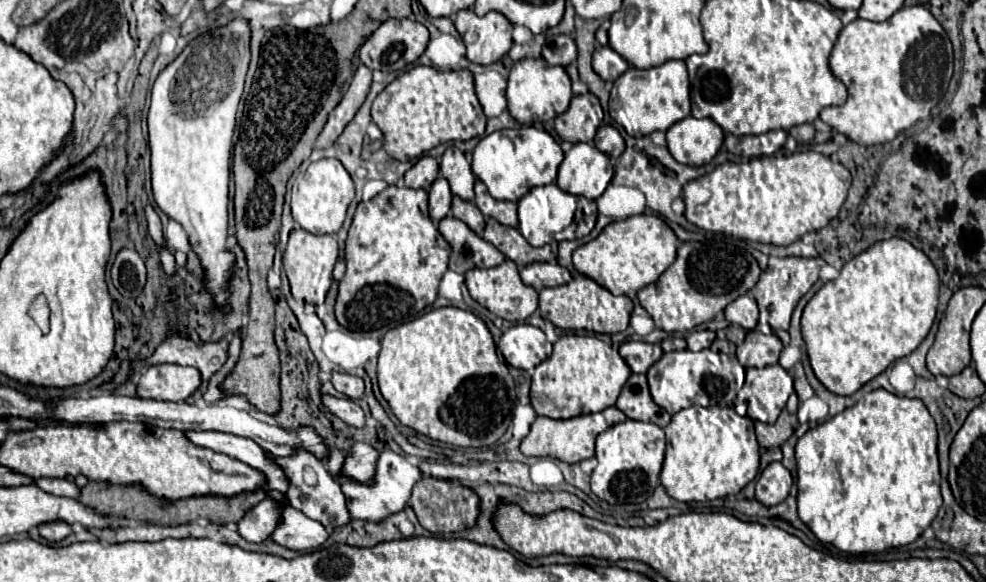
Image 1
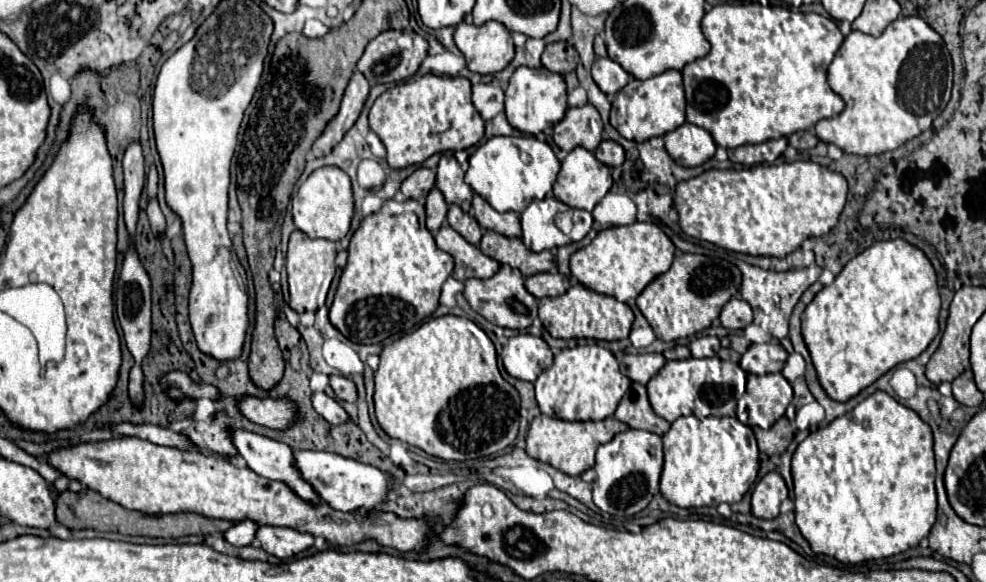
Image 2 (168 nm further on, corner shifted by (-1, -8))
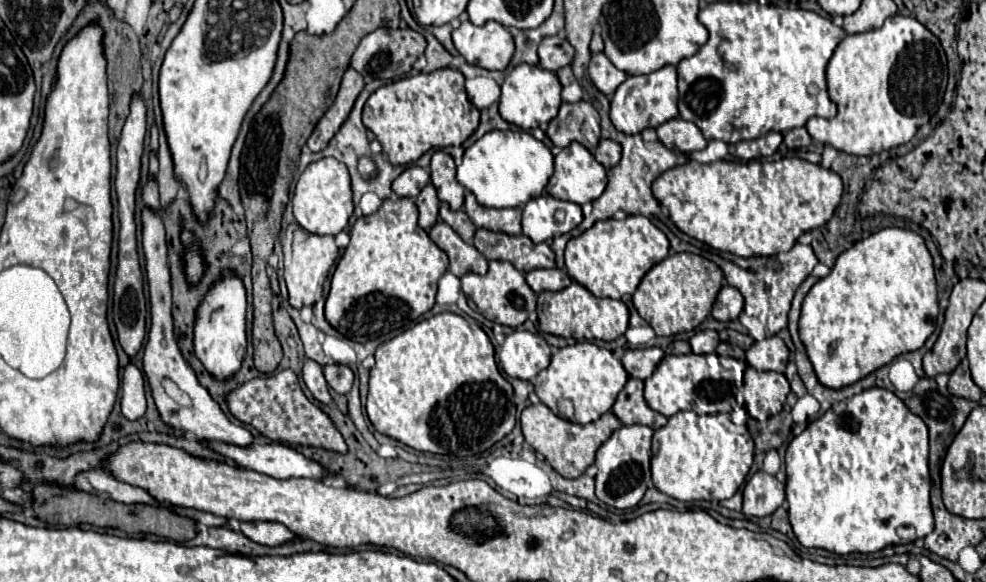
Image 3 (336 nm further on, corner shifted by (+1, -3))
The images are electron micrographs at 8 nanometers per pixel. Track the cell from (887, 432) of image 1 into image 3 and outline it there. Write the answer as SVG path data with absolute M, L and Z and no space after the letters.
M868 388L852 398L846 398L842 402L834 404L824 416L810 422L810 426L788 444L784 462L786 462L786 476L788 476L786 478L786 502L788 502L790 524L792 524L794 536L806 548L824 548L824 550L836 552L840 556L852 554L852 552L868 554L868 552L878 552L886 546L904 544L904 540L900 540L900 536L896 534L896 530L900 526L912 526L916 530L916 538L924 538L926 534L930 534L930 530L934 530L934 516L932 516L932 506L930 506L930 474L928 474L928 428L922 422L922 418L912 414L906 408L906 404L890 390Z

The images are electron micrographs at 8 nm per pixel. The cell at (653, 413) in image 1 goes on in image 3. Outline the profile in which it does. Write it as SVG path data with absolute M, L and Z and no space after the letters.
M630 378L612 406L612 412L620 418L622 424L644 424L652 430L658 430L666 424L666 418L660 412L654 412L644 400L644 382Z

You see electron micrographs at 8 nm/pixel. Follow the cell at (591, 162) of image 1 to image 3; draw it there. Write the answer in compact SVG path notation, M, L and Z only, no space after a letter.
M578 142L562 148L554 158L554 174L546 186L548 194L574 204L594 202L606 188L606 170Z

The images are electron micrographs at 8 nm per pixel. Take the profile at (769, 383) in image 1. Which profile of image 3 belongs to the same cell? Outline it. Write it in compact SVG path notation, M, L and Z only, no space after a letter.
M752 366L744 370L743 394L746 410L756 420L778 414L786 402L790 384L784 374L758 372Z

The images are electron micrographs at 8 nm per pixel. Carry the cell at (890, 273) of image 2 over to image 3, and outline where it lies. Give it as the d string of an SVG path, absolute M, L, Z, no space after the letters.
M884 228L842 252L830 274L810 288L802 302L800 340L806 346L818 380L826 388L844 388L890 364L896 356L922 348L936 328L936 316L938 298L934 264L924 238L912 230Z

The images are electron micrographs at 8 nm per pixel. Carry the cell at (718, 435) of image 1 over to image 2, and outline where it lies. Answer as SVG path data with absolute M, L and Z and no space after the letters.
M678 417L670 431L662 437L664 441L664 469L660 477L660 493L666 501L678 507L716 507L720 503L736 503L744 497L750 485L758 477L760 457L754 433L748 425L740 423L736 417L706 417L700 421L698 417Z

